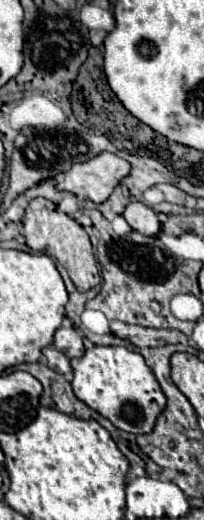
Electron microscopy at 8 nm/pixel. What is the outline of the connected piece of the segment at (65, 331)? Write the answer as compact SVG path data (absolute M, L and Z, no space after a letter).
M67 317L63 319L59 330L55 332L53 346L55 346L59 352L63 352L67 358L79 358L79 356L85 352L83 336L75 330L73 323Z

